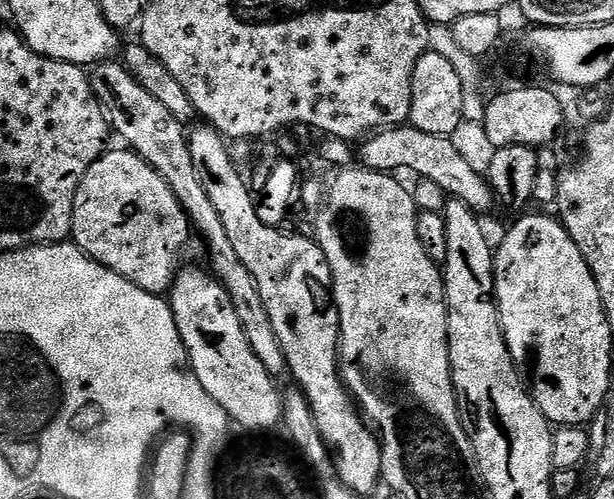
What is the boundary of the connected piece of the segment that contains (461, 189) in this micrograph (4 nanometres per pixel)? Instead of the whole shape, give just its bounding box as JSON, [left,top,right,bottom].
[359,123,494,215]

